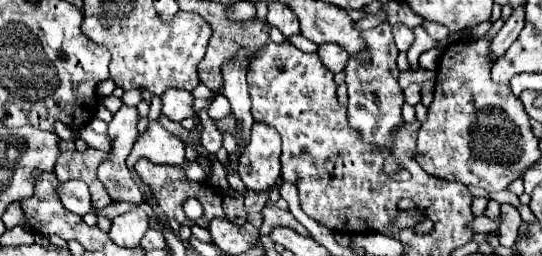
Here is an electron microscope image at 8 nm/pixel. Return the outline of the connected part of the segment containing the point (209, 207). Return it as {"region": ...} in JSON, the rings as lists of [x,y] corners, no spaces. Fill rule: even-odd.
{"region":[[[138,160],[136,166],[134,166],[134,170],[142,178],[142,182],[146,182],[150,186],[150,190],[152,190],[152,194],[154,194],[160,210],[168,218],[176,218],[180,224],[188,224],[188,226],[198,224],[202,228],[206,228],[212,218],[224,218],[224,212],[222,212],[222,196],[212,186],[208,186],[206,182],[188,182],[184,178],[184,170],[182,168],[178,168],[178,166],[160,166],[160,164],[152,164],[148,160]],[[186,198],[196,198],[204,206],[204,216],[198,218],[196,222],[194,220],[188,220],[186,214],[184,214],[184,210],[182,210],[182,204],[184,204]]]}

